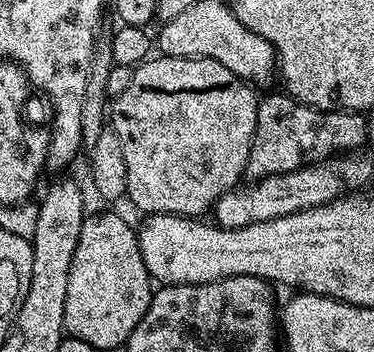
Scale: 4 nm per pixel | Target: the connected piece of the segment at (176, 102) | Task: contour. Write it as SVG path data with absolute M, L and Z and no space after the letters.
M155 57L136 66L127 91L112 98L111 127L115 135L119 135L123 159L127 159L125 192L134 207L142 209L142 214L170 213L197 219L208 214L224 193L238 188L237 180L246 176L259 97L253 94L256 93L254 86L227 71L223 63L202 57Z

